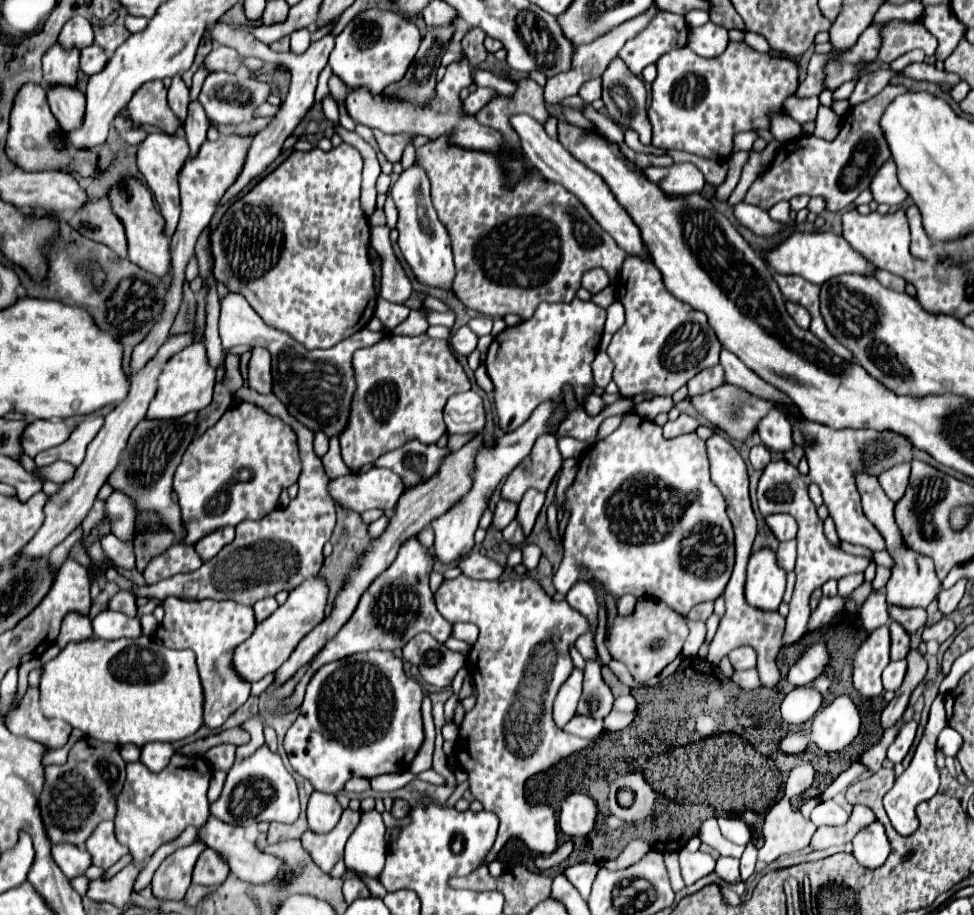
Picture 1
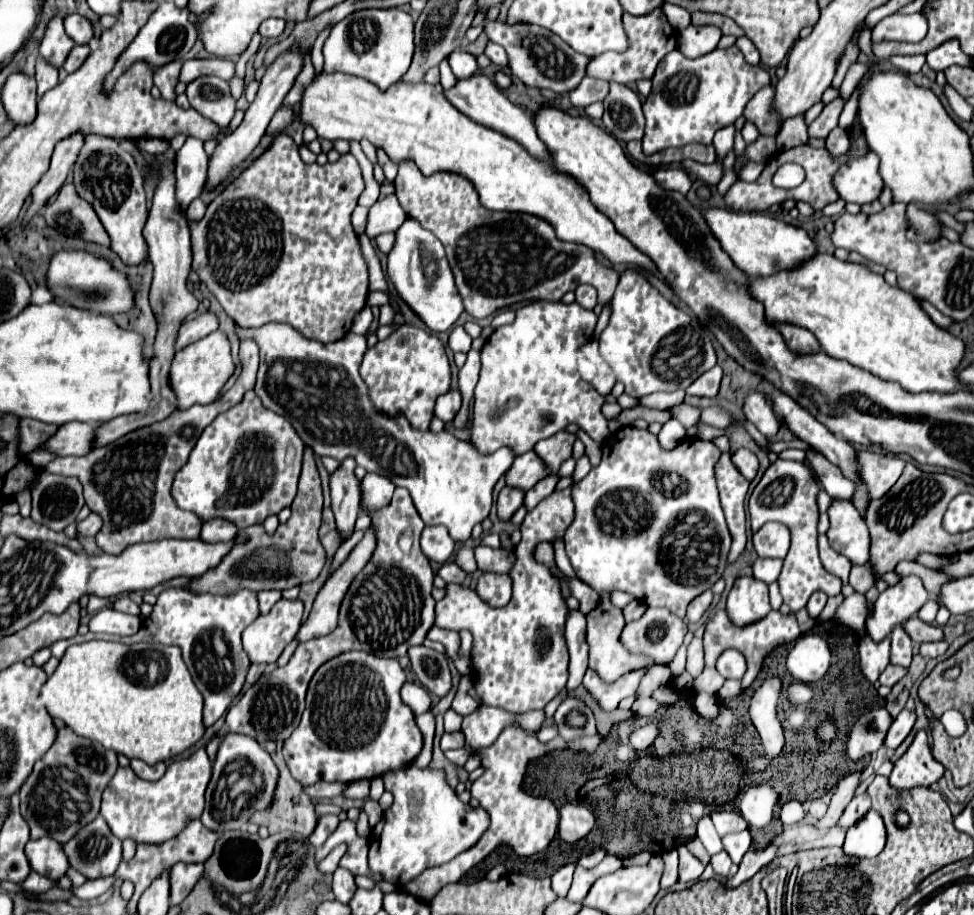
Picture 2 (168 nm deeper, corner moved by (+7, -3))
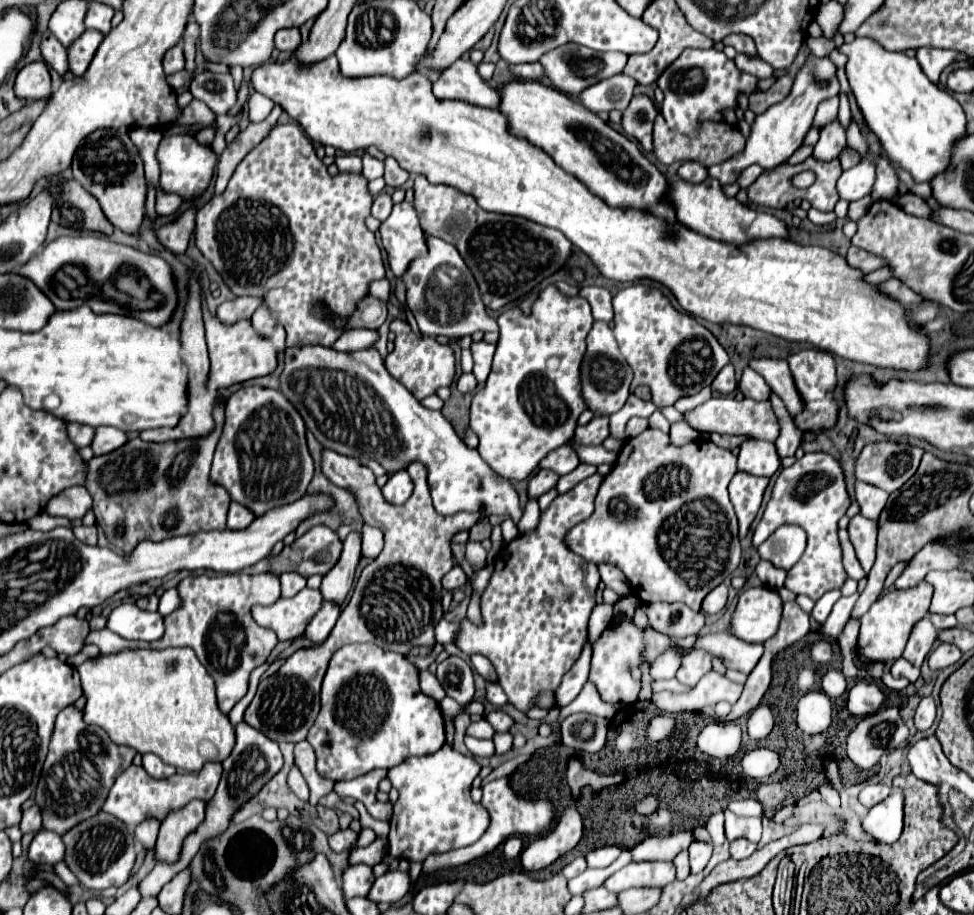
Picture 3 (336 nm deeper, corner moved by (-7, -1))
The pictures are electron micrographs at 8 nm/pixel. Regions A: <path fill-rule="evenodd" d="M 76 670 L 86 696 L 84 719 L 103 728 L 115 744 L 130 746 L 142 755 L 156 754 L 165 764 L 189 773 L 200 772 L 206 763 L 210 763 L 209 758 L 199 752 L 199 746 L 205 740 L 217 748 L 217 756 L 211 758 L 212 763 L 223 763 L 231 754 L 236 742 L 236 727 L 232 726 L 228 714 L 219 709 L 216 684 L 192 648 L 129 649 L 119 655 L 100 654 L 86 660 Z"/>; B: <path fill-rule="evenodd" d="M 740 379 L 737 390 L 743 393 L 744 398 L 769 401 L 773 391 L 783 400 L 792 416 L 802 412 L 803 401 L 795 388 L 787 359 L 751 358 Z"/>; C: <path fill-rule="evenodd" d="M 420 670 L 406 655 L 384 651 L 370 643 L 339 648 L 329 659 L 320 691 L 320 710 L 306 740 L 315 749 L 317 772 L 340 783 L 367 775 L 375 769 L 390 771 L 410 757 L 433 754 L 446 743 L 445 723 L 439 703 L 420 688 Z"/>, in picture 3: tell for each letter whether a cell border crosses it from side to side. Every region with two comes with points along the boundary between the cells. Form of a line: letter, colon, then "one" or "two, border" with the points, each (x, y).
A: one
B: two, border (748, 367), (752, 367), (772, 390)
C: one

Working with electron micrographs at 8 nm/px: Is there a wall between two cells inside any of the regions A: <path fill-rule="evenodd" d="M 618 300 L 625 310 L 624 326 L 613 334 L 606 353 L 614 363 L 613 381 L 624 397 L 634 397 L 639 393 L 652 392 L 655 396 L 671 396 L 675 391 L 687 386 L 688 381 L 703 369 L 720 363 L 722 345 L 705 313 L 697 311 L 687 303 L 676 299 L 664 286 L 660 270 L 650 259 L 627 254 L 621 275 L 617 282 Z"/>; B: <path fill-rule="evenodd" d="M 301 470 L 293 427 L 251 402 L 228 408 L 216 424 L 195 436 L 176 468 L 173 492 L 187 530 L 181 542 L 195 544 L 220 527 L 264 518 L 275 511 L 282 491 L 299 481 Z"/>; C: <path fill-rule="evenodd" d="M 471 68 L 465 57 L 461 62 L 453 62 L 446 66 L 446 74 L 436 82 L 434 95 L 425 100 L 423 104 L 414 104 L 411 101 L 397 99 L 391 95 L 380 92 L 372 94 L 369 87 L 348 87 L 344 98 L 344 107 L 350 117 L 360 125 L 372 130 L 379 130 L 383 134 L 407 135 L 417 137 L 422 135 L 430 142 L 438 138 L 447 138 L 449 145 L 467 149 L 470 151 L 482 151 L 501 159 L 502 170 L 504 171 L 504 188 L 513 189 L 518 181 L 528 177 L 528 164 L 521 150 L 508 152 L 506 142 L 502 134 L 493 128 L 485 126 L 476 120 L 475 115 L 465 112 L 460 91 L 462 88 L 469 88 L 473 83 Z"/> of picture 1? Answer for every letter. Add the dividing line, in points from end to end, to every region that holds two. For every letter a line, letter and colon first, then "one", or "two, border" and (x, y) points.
A: one
B: one
C: one

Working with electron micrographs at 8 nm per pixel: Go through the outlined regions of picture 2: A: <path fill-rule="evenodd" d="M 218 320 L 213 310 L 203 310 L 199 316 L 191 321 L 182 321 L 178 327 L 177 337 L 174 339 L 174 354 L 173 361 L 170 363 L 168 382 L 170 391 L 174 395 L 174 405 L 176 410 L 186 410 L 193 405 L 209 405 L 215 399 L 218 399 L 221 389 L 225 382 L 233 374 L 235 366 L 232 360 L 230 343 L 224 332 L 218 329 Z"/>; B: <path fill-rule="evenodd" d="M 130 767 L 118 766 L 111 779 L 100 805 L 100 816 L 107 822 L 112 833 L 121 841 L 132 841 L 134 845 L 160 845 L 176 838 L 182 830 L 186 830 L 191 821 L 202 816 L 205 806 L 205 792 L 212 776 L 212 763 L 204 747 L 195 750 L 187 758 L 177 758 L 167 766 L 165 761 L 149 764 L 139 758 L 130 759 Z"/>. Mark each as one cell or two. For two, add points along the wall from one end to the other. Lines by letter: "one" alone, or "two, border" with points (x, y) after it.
A: two, border (217, 330), (196, 340), (176, 351)
B: two, border (130, 766), (139, 776), (150, 780), (161, 777), (167, 766)

